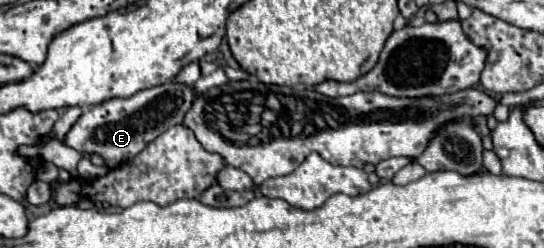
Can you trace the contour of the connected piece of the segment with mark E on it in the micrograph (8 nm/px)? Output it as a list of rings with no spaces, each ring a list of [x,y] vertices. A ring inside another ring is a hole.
[[[177,82],[153,86],[129,98],[111,98],[83,112],[65,136],[65,144],[79,150],[81,154],[101,154],[109,168],[125,166],[139,152],[143,152],[149,142],[153,142],[159,134],[169,130],[169,126],[181,124],[183,114],[191,108],[193,100],[195,94],[191,92],[191,88]]]

